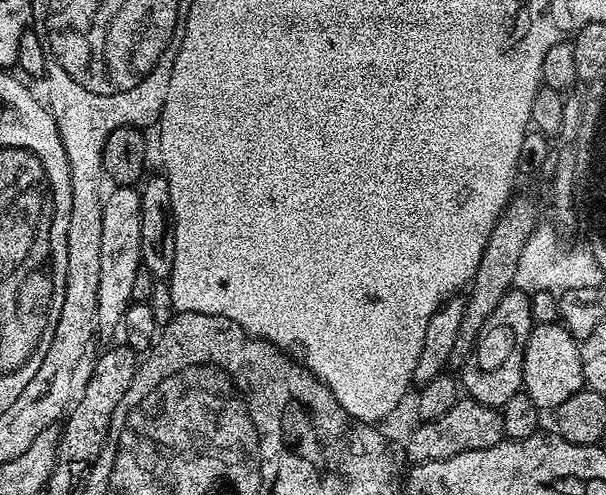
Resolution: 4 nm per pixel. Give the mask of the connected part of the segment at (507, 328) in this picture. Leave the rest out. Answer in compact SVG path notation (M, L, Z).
M510 290L487 318L478 335L473 356L459 372L459 380L468 399L499 410L510 398L515 398L517 392L522 391L523 354L534 327L530 297L524 291Z

